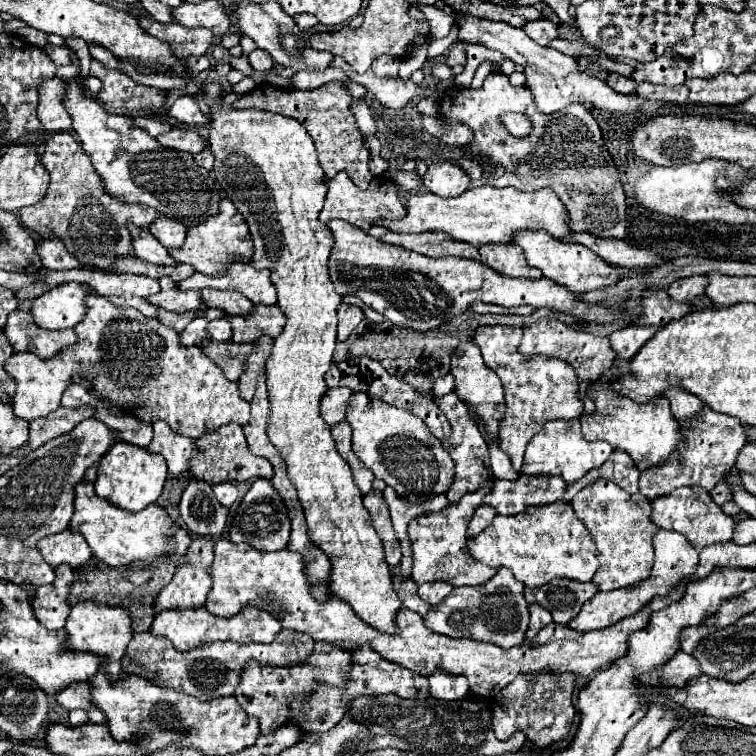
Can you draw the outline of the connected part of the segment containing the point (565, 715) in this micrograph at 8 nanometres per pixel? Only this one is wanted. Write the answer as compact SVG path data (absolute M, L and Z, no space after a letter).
M545 673L545 675L535 675L531 679L527 677L515 677L503 691L497 693L497 697L491 701L493 707L493 733L499 739L509 739L515 731L523 731L527 735L527 739L535 745L535 747L547 747L555 741L561 741L563 737L567 737L573 719L575 719L575 705L573 705L573 691L575 691L575 675L553 675L553 673Z

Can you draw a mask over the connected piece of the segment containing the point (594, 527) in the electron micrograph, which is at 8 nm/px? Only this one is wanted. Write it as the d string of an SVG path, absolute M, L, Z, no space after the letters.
M599 479L593 485L581 489L573 497L571 507L575 509L575 515L579 517L579 521L583 521L597 545L599 569L593 577L593 583L599 585L599 591L621 589L649 577L653 565L651 539L657 533L657 525L649 521L651 503L645 495L631 495L619 489L619 485L615 485L613 481Z

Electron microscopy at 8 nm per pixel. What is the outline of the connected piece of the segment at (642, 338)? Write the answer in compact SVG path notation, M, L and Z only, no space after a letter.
M629 325L625 329L619 329L611 333L611 347L617 353L617 357L631 361L633 355L659 331L659 327L639 327L639 325Z

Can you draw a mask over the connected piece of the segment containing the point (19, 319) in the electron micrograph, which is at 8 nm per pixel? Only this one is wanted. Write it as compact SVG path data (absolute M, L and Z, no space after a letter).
M13 311L5 325L5 335L15 351L31 351L39 357L51 357L59 353L63 347L75 343L73 329L61 331L45 331L31 323L31 315L25 311Z

